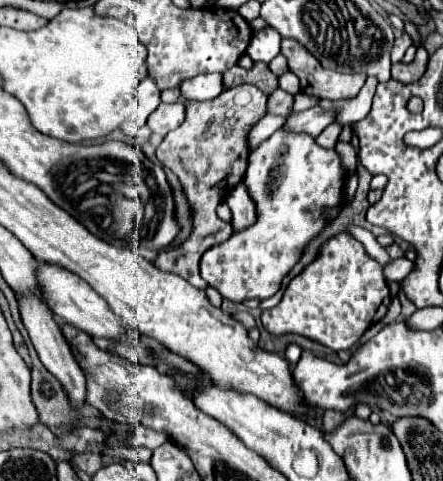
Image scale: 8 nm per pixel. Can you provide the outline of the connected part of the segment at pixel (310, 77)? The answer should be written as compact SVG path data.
M282 39L281 53L287 58L291 72L299 76L301 92L307 92L309 96L315 98L327 100L353 98L359 94L361 86L367 80L365 74L341 74L325 70L307 48L301 48L292 39Z

